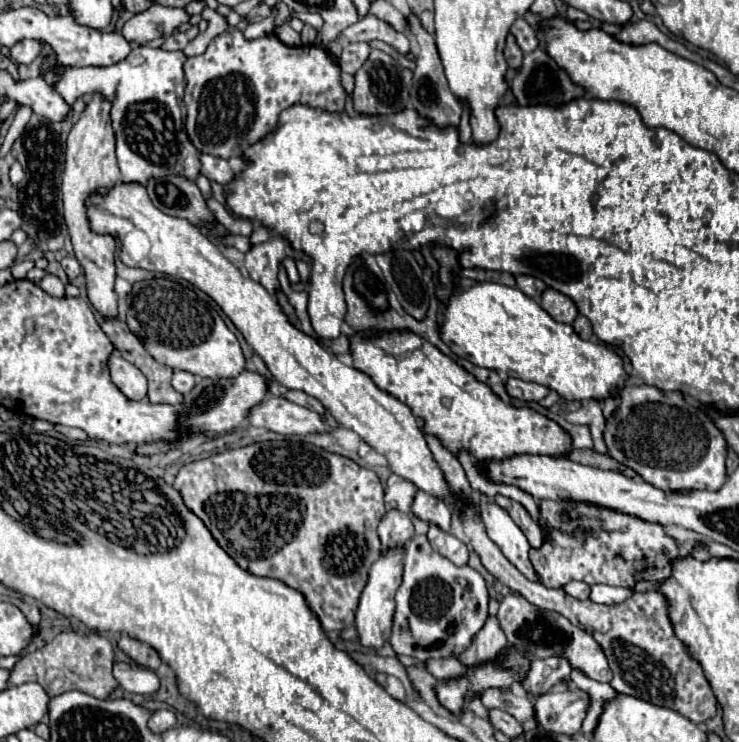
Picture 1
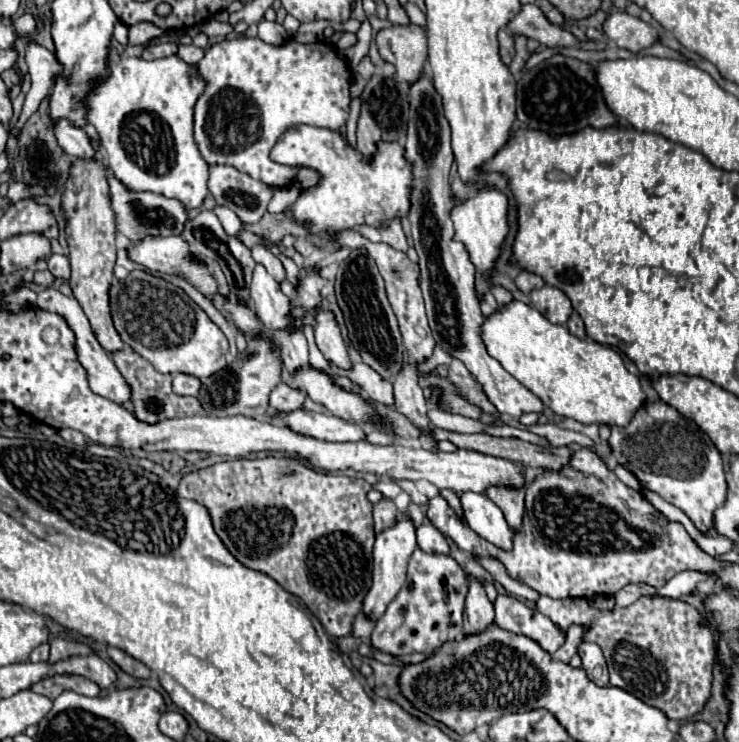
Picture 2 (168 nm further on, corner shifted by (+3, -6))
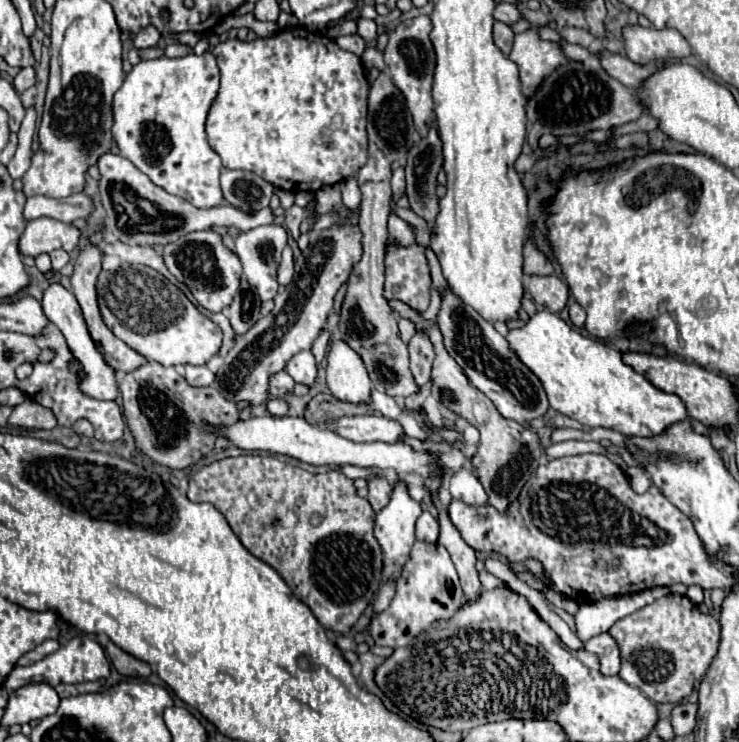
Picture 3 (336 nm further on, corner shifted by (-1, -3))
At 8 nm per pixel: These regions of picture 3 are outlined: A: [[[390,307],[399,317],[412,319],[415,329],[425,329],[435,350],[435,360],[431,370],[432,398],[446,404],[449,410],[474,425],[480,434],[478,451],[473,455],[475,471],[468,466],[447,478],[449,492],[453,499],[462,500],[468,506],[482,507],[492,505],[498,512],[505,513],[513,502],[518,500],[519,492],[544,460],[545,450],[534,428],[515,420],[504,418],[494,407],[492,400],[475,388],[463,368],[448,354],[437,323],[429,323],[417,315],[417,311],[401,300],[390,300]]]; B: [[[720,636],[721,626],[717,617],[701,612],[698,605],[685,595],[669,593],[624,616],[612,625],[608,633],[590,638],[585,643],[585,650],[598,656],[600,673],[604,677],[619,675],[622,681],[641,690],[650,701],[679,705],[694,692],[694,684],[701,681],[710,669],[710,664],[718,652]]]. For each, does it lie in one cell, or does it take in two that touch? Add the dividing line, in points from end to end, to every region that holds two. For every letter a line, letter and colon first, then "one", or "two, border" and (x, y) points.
A: two, border (474, 471), (485, 491), (489, 504)
B: two, border (606, 633), (609, 633), (617, 643), (620, 661), (619, 674)

